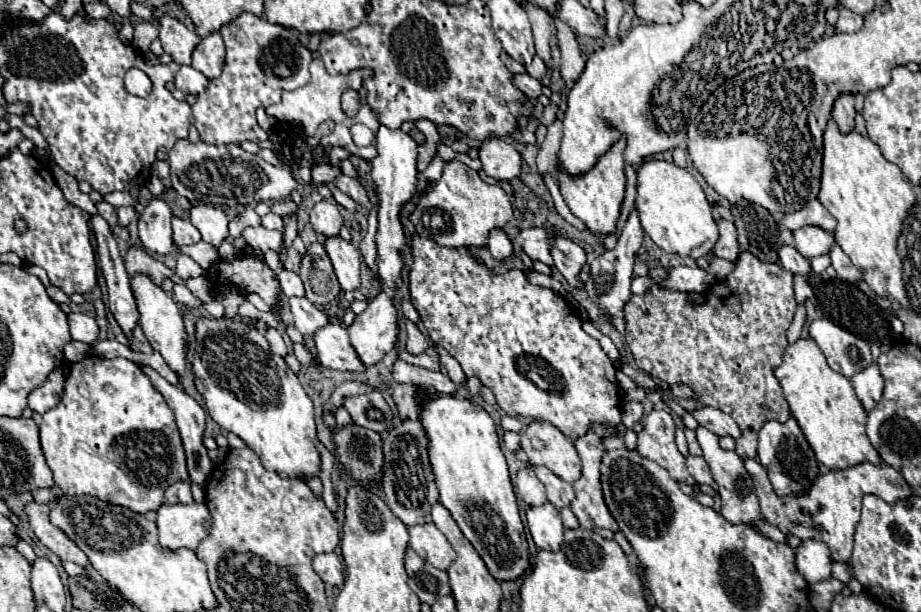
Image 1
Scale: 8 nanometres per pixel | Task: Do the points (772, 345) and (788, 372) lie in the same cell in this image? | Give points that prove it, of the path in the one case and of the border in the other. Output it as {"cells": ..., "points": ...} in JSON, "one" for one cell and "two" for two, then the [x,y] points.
{"cells":"two","points":[[789,343],[784,350],[782,364],[774,370],[774,374],[782,385],[786,402],[788,402],[790,407],[791,417]]}

